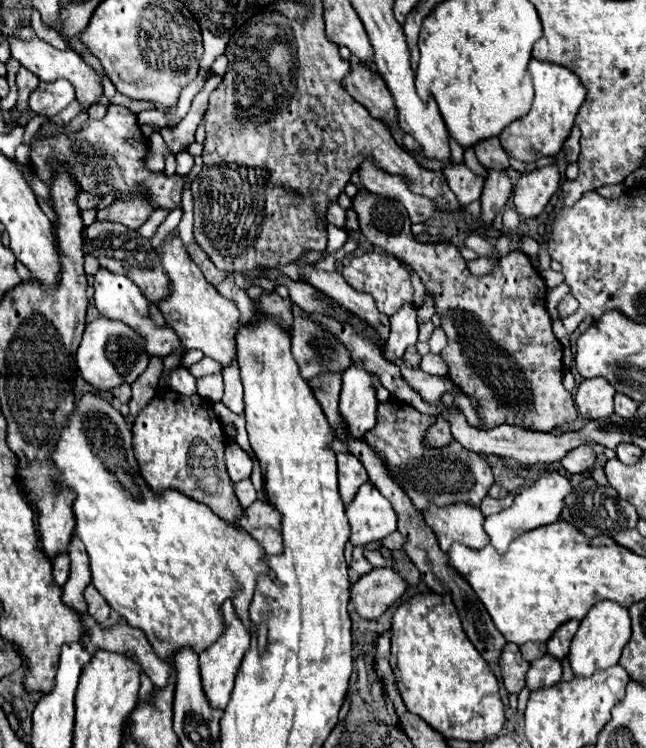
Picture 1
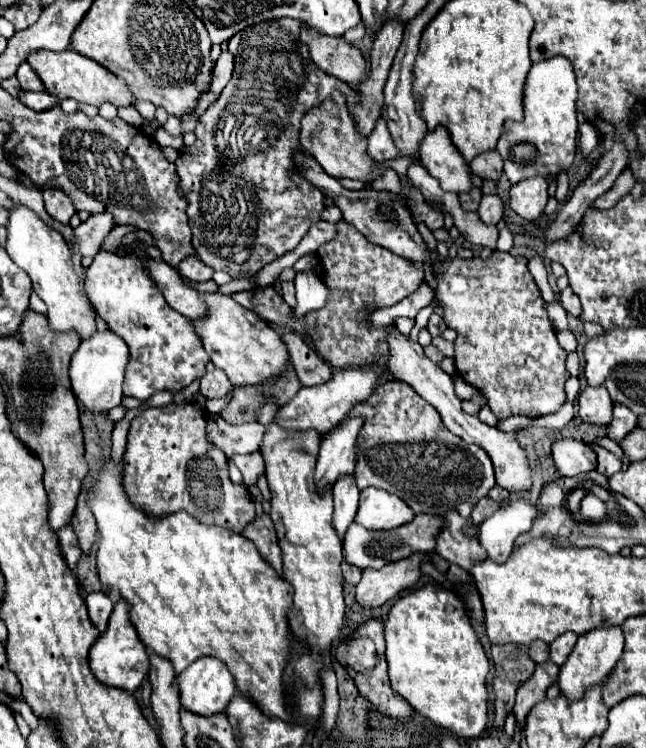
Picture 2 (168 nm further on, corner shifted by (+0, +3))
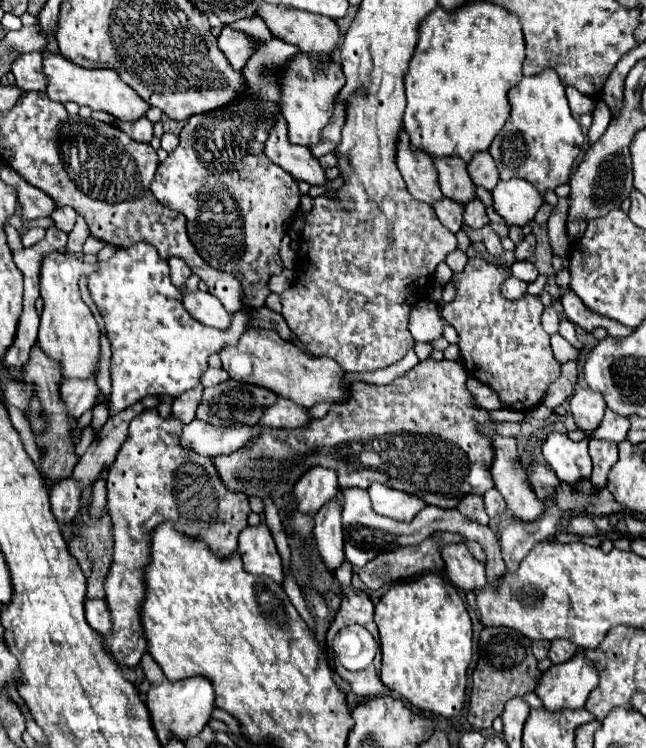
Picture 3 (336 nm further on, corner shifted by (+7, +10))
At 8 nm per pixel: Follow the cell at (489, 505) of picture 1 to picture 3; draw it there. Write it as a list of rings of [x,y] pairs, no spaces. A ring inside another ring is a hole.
[[[465,495],[461,499],[461,503],[457,505],[457,509],[473,519],[473,521],[479,521],[481,525],[487,525],[489,523],[489,517],[487,517],[487,511],[485,511],[485,503],[483,503],[483,497],[481,495]]]

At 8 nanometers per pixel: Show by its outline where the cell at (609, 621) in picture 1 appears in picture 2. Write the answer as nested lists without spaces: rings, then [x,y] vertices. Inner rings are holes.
[[[598,628],[580,636],[576,648],[568,656],[566,664],[560,668],[560,676],[556,680],[556,684],[560,686],[560,694],[566,696],[570,702],[580,700],[588,688],[602,682],[614,670],[616,662],[622,656],[622,648],[624,648],[624,636],[620,628],[604,628],[604,630]]]

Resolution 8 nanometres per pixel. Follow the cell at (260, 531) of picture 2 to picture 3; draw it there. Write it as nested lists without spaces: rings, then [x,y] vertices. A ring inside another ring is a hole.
[[[265,523],[249,525],[239,535],[239,553],[243,567],[253,575],[267,575],[273,581],[283,581],[281,557],[275,549],[275,541]]]

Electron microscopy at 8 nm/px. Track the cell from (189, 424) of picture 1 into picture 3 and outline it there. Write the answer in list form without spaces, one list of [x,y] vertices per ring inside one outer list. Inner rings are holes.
[[[145,409],[137,417],[133,417],[129,425],[129,435],[125,443],[121,445],[115,463],[109,467],[107,475],[107,509],[113,521],[113,537],[115,537],[115,555],[111,571],[105,579],[105,601],[111,615],[111,633],[105,635],[105,645],[109,655],[121,665],[121,667],[137,667],[143,653],[147,651],[147,641],[141,629],[139,621],[139,607],[145,597],[145,583],[143,583],[143,567],[149,561],[149,533],[163,521],[171,521],[175,529],[183,533],[193,533],[193,537],[203,539],[215,555],[227,557],[237,549],[237,537],[241,529],[247,527],[247,513],[249,501],[245,493],[233,493],[225,489],[221,477],[217,477],[217,469],[213,465],[211,457],[193,453],[191,449],[185,449],[181,445],[181,429],[183,423],[169,415],[163,419],[157,409]]]

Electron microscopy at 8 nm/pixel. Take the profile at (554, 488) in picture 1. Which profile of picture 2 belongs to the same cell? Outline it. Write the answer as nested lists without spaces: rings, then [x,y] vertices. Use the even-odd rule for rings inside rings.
[[[516,500],[484,520],[480,526],[480,546],[486,550],[488,558],[496,560],[498,564],[506,562],[516,538],[530,530],[536,514],[536,506],[528,504],[526,500]]]

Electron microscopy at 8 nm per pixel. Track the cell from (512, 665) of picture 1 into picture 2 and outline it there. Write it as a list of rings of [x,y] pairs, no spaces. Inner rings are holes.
[[[500,644],[492,646],[492,660],[496,666],[492,678],[494,690],[494,728],[500,730],[508,712],[514,706],[516,690],[534,674],[534,660],[528,656],[526,646]]]

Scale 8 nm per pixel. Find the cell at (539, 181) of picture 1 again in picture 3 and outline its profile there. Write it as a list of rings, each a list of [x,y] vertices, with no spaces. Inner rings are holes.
[[[525,179],[499,181],[493,189],[493,207],[509,225],[527,225],[541,205],[543,197]]]

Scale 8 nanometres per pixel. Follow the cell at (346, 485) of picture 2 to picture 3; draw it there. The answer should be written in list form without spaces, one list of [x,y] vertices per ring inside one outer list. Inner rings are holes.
[[[341,491],[327,501],[315,515],[315,539],[319,555],[323,557],[325,565],[335,571],[343,561],[343,523],[341,523]]]

